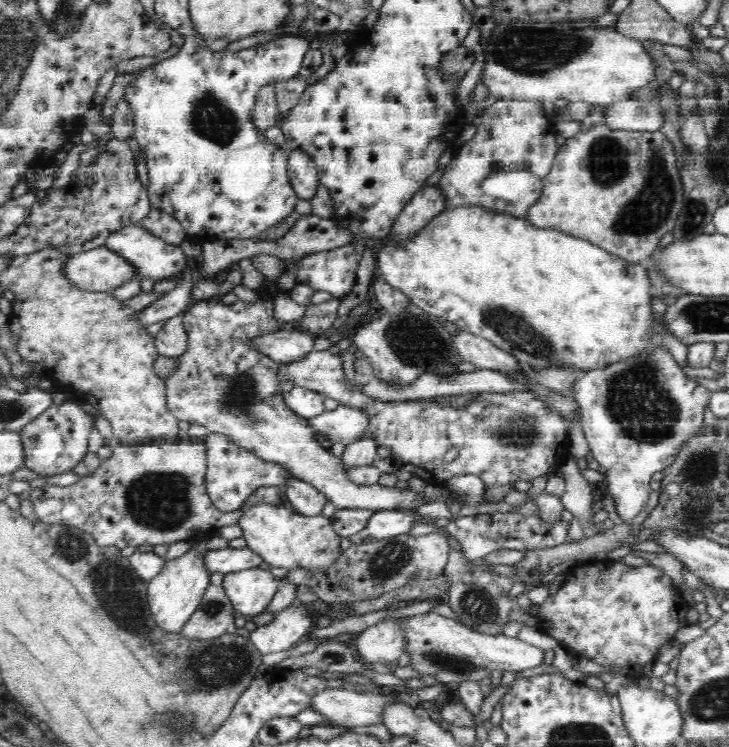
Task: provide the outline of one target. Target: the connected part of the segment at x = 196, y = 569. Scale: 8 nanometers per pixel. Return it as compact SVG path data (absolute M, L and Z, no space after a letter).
M196 540L190 550L178 558L166 561L164 569L148 582L148 601L150 609L162 629L174 632L180 631L185 622L194 615L203 602L207 589L211 586L210 577L213 574L206 565L206 546L198 546Z

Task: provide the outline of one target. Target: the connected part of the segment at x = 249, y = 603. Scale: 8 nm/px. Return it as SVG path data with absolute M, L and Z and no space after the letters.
M252 568L225 575L223 588L228 593L228 597L234 604L234 607L243 615L243 619L254 614L266 611L272 603L274 596L278 593L282 578L274 576L270 568Z

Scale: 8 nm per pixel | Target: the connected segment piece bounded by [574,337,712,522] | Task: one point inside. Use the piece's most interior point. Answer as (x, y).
(639, 412)

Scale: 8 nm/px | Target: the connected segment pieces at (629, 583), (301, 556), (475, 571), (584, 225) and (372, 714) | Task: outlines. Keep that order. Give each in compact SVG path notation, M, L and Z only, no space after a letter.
M612 560L612 564L608 564L606 568L600 568L600 570L598 570L598 566L592 566L592 570L594 570L592 580L588 578L590 566L586 566L584 563L573 566L572 569L566 573L567 578L562 583L560 590L554 595L547 596L545 602L539 606L540 612L537 616L539 619L538 626L545 632L545 634L548 634L550 637L553 637L560 642L571 655L574 655L575 657L584 656L590 658L592 661L602 664L602 666L606 666L606 668L611 671L620 670L620 672L626 676L641 679L643 678L642 669L644 668L644 665L655 660L656 654L658 654L658 648L660 648L662 644L666 644L666 642L670 642L670 640L674 639L675 632L678 632L680 628L688 625L686 614L690 607L685 602L683 590L674 585L672 578L664 574L662 568L656 568L655 563L646 566L628 566L626 562Z
M259 502L241 509L237 523L248 547L260 553L272 567L295 566L323 567L329 565L340 554L341 536L334 529L332 518L326 516L304 516L297 513L288 503Z
M456 551L450 554L442 574L450 583L447 601L465 627L487 635L502 635L502 628L507 624L512 607L508 592L514 581L494 572L494 563L484 558L485 556L470 559Z
M594 122L588 128L581 128L580 132L576 132L574 136L568 136L564 140L564 144L560 144L552 168L548 175L544 178L544 186L538 200L527 210L526 218L535 226L541 228L556 229L568 232L578 238L590 240L593 244L604 248L611 253L618 255L620 258L625 258L628 261L642 263L646 260L647 255L654 249L662 237L669 231L673 231L676 227L676 222L679 214L682 211L685 202L685 186L682 182L681 171L679 168L679 154L677 148L672 143L672 140L662 131L642 131L642 130L624 130L622 128L614 128L608 122Z
M331 688L314 693L307 707L326 720L326 724L364 727L382 722L380 710L388 697L387 691L372 694L348 688Z

